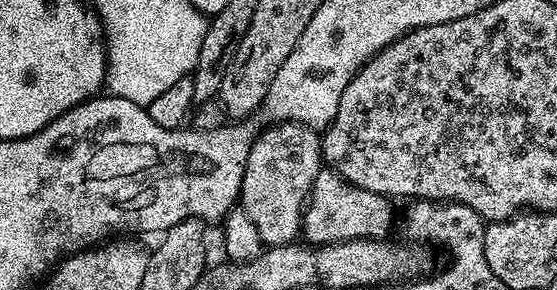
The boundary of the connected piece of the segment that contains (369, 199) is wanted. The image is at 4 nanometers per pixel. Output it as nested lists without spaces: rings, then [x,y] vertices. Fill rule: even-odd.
[[[323,167],[314,177],[306,208],[302,210],[300,233],[315,247],[355,241],[361,237],[386,239],[391,236],[390,228],[394,225],[394,205],[391,198],[376,191],[364,191],[364,187],[356,187],[333,169]]]

